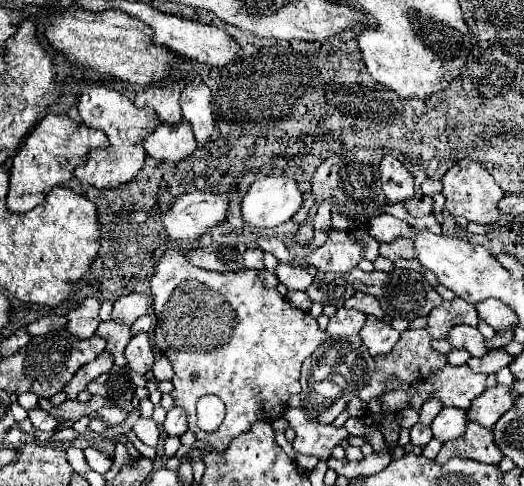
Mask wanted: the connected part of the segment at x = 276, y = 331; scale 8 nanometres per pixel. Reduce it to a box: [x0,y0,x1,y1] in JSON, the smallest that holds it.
[151,192,327,450]

